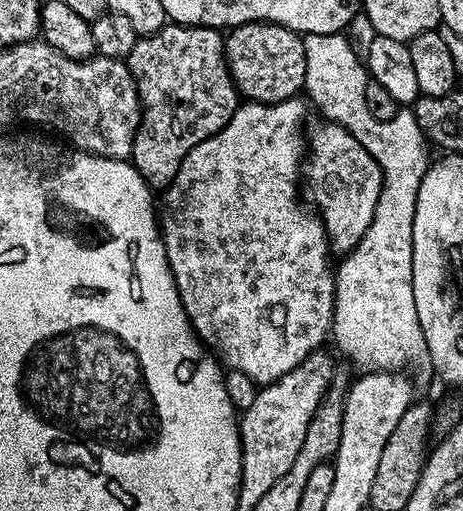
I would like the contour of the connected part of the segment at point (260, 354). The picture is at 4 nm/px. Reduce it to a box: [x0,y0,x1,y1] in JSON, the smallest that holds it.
[160,96,336,384]

